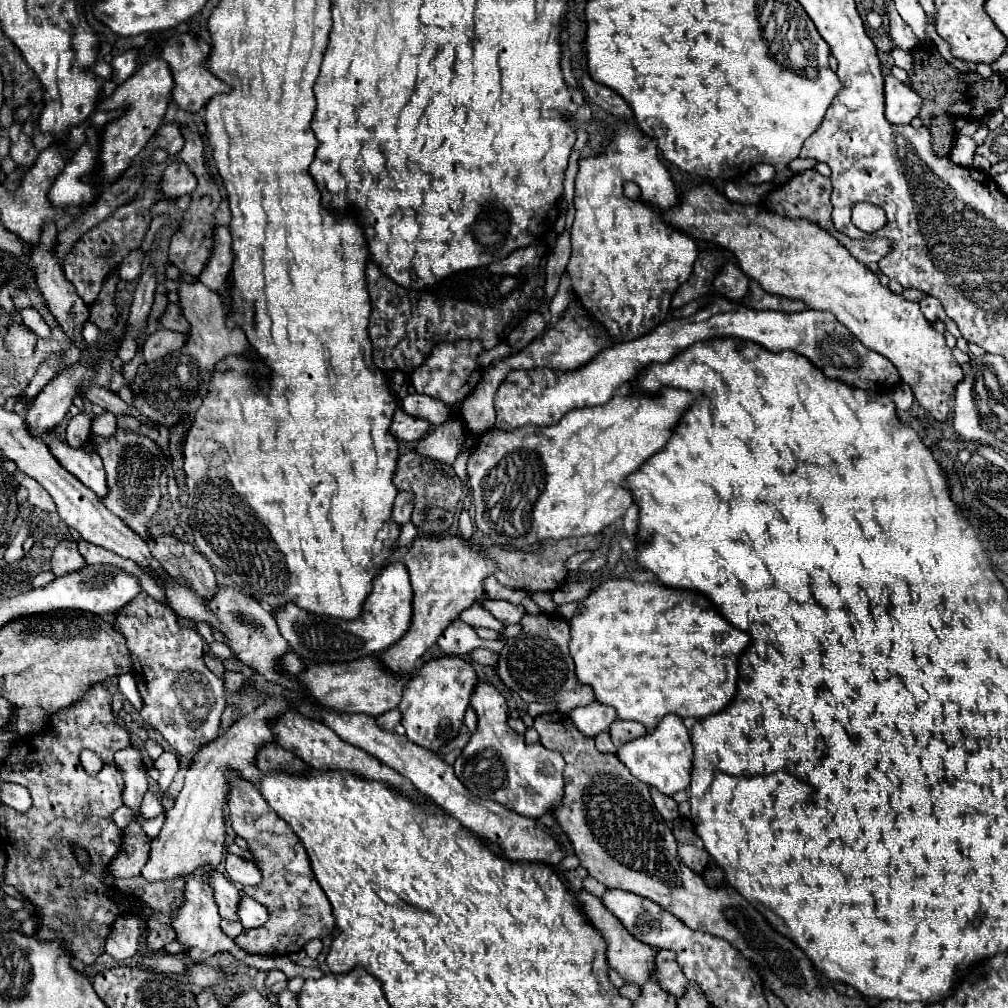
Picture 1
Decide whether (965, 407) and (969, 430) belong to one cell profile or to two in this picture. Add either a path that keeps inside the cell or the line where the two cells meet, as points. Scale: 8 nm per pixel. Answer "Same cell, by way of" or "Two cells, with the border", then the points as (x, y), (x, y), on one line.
Same cell, by way of (967, 419)

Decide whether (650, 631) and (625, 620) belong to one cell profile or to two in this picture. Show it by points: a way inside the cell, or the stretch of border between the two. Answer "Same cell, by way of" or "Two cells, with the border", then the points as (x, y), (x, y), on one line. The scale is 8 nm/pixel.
Same cell, by way of (640, 620)

